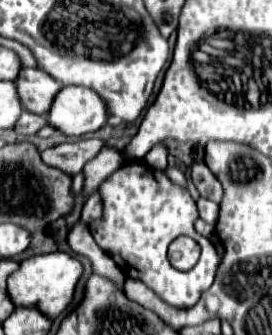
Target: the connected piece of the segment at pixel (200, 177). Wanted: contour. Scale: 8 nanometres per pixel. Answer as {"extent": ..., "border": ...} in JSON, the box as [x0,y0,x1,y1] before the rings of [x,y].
{"extent":[192,162,222,202],"border":[[[204,162],[200,164],[192,164],[192,180],[200,192],[200,196],[208,198],[208,200],[214,200],[214,202],[220,202],[222,200],[222,184],[218,182],[218,178],[206,168]]]}

